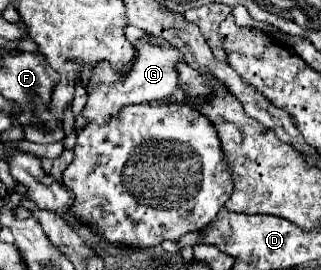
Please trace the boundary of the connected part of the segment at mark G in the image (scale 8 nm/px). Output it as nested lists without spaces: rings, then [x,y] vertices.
[[[151,36],[151,40],[141,40],[135,44],[137,58],[133,62],[131,72],[117,74],[107,62],[99,62],[93,66],[91,84],[87,88],[87,104],[83,108],[83,114],[89,122],[107,122],[111,116],[115,116],[123,106],[129,104],[145,104],[145,102],[159,102],[169,96],[179,86],[179,74],[175,70],[175,64],[183,58],[181,52],[165,42],[163,38]]]

